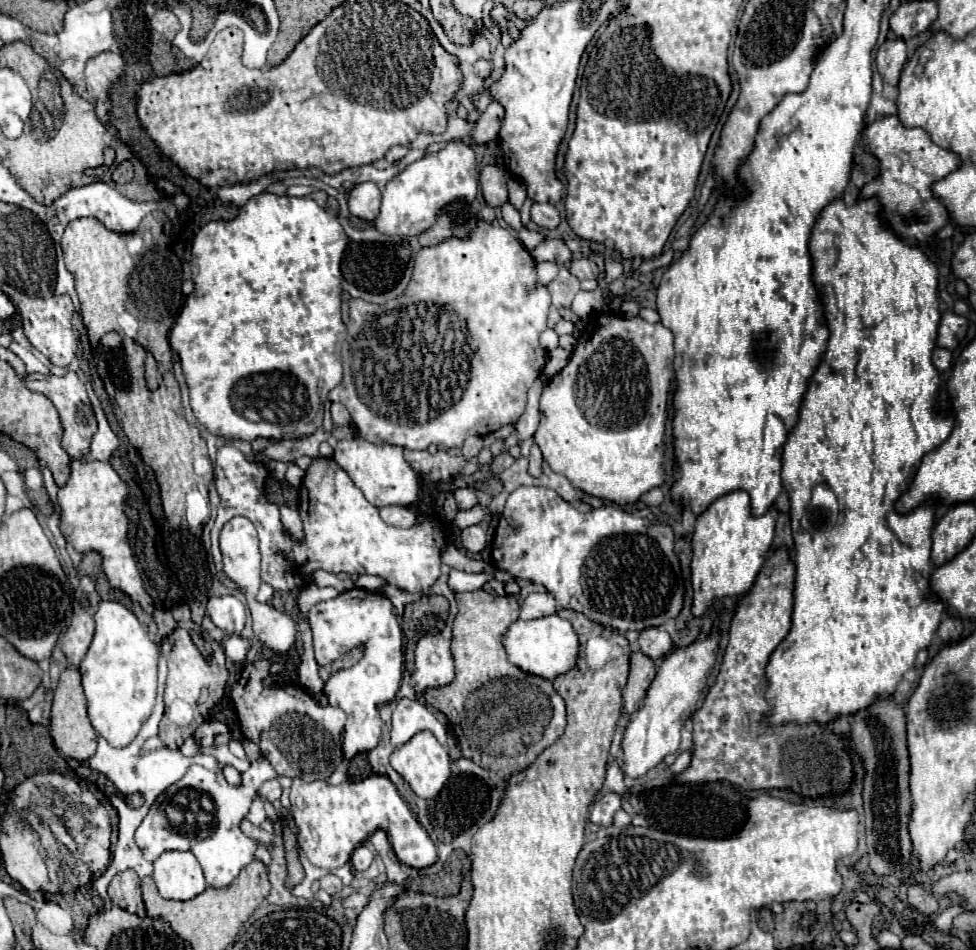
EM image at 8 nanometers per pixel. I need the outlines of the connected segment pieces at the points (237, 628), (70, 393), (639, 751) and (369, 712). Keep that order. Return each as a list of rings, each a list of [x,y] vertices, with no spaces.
[[[234,595],[212,597],[208,601],[208,615],[212,617],[214,625],[220,627],[224,633],[240,633],[246,623],[246,607]]]
[[[68,371],[64,377],[56,377],[56,375],[42,375],[42,373],[30,373],[26,379],[24,379],[26,387],[30,391],[38,391],[42,395],[46,395],[58,415],[60,415],[60,421],[62,421],[62,427],[64,427],[64,437],[62,437],[62,447],[66,449],[66,453],[70,457],[82,457],[86,455],[86,449],[90,449],[90,437],[94,437],[96,433],[96,417],[94,417],[94,411],[92,411],[92,405],[90,405],[90,399],[88,399],[88,393],[86,393],[86,387],[84,383],[78,379],[78,375],[74,371]]]
[[[710,633],[706,641],[692,643],[684,649],[672,651],[662,667],[658,667],[658,673],[654,681],[650,683],[642,707],[636,711],[636,717],[630,717],[630,723],[626,727],[624,739],[622,739],[622,751],[624,751],[624,763],[622,773],[628,777],[642,777],[656,765],[664,761],[668,753],[678,753],[680,745],[680,729],[688,717],[696,711],[696,703],[700,699],[702,687],[708,681],[708,675],[714,667],[718,653],[718,635]]]
[[[354,587],[334,599],[320,601],[312,607],[312,633],[314,656],[319,666],[326,666],[340,659],[346,651],[364,645],[364,657],[350,669],[336,671],[324,683],[324,695],[332,707],[340,707],[348,715],[344,729],[344,757],[352,759],[360,751],[370,751],[378,745],[382,719],[378,707],[396,697],[402,679],[404,651],[402,629],[394,615],[394,605],[382,593],[370,593]]]

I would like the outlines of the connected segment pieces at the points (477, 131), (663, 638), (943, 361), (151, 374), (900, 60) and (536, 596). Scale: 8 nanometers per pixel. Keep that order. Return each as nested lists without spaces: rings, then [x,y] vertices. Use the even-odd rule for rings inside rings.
[[[492,99],[490,105],[486,107],[486,111],[476,121],[476,127],[474,127],[474,133],[472,133],[474,143],[488,143],[488,141],[496,139],[500,125],[502,125],[502,117],[504,117],[502,105]]]
[[[660,627],[642,629],[638,643],[640,643],[640,651],[646,653],[648,657],[652,657],[652,659],[658,659],[664,653],[670,653],[670,649],[672,649],[670,635]]]
[[[936,347],[936,349],[934,349],[934,355],[932,355],[932,361],[934,361],[934,365],[936,365],[938,371],[946,371],[946,369],[950,369],[950,365],[952,365],[952,355],[950,355],[948,349]]]
[[[150,353],[146,357],[146,383],[148,383],[148,389],[152,389],[152,391],[160,385],[160,373],[158,373],[156,361],[154,361],[154,357]]]
[[[886,39],[876,53],[876,67],[888,85],[896,85],[904,63],[908,61],[908,47],[904,39]]]
[[[530,593],[520,605],[520,619],[538,619],[556,613],[556,601],[550,593]]]

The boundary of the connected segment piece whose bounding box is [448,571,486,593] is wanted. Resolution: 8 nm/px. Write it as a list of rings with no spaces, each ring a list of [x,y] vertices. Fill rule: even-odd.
[[[452,571],[452,573],[450,573],[450,579],[448,579],[448,585],[450,585],[450,589],[456,591],[456,593],[466,593],[466,591],[482,589],[486,583],[466,583],[466,573]]]

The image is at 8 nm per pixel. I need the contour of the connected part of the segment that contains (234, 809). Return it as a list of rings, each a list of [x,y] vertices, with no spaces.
[[[258,757],[250,763],[250,769],[242,775],[242,787],[230,787],[226,781],[222,781],[222,773],[192,765],[178,783],[166,789],[166,799],[176,799],[180,795],[180,803],[176,807],[186,809],[182,813],[182,819],[168,819],[162,803],[152,805],[152,809],[136,829],[136,843],[148,861],[158,859],[164,851],[192,851],[204,871],[206,885],[216,889],[226,887],[250,861],[254,861],[254,853],[260,847],[260,841],[254,841],[252,837],[242,833],[240,821],[248,815],[258,787],[264,781],[276,777],[278,773],[272,769],[266,757]]]

